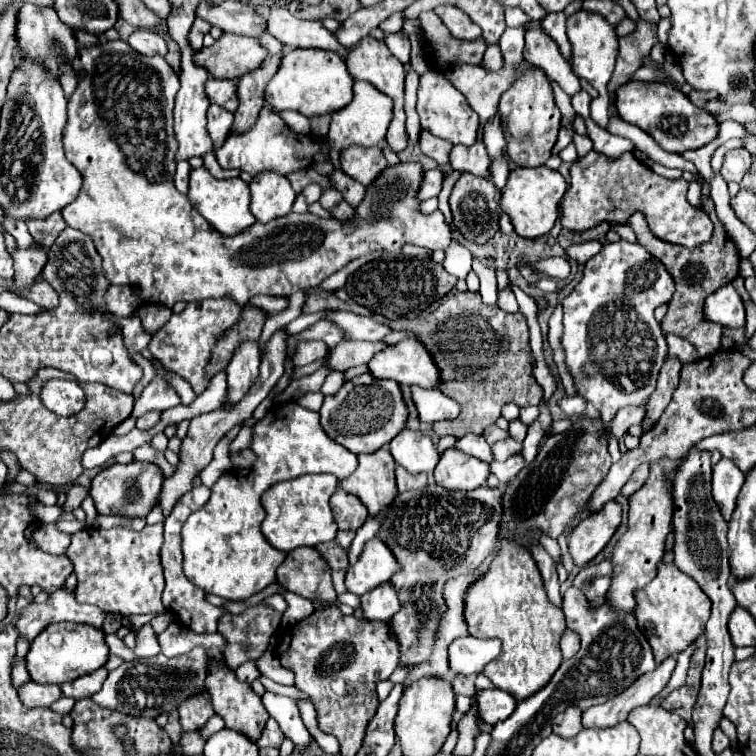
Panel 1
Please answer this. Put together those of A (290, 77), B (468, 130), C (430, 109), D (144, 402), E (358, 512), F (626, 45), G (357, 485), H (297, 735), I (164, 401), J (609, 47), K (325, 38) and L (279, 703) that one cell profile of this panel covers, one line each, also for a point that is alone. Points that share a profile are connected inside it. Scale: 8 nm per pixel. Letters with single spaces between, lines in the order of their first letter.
A
B C
D I
E
F
G
H L
J
K

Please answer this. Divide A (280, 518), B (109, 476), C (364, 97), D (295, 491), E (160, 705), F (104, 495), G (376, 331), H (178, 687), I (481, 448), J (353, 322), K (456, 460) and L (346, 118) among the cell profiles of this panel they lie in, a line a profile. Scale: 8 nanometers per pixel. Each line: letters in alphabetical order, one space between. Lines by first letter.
A D
B F
C L
E H
G J
I
K

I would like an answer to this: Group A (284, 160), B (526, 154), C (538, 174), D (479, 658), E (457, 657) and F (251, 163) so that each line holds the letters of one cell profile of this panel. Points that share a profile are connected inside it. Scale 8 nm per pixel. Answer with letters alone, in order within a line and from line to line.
A F
B
C
D E

